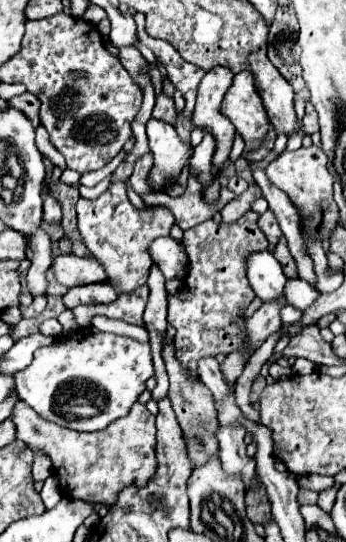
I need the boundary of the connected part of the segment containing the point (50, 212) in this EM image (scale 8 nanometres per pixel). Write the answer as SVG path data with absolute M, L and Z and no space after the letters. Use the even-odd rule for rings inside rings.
M42 195L42 197L44 197L44 219L48 223L60 223L60 217L62 217L60 203L50 195Z

